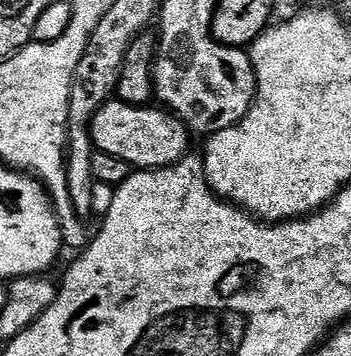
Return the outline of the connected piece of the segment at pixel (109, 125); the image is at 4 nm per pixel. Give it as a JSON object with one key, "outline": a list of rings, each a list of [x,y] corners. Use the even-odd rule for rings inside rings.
{"outline":[[[113,99],[92,116],[92,143],[96,149],[106,151],[106,155],[118,155],[126,159],[133,170],[161,169],[173,165],[189,156],[188,129],[175,112],[167,108],[152,109],[151,104],[132,105],[128,101]]]}

